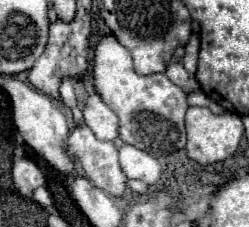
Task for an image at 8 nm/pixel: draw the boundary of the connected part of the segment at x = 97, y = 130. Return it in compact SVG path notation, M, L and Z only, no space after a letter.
M98 94L88 96L84 106L84 122L98 140L116 140L120 136L120 120L116 112L110 106L106 106Z

